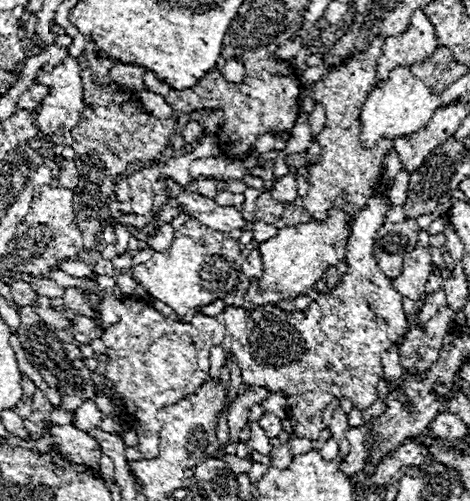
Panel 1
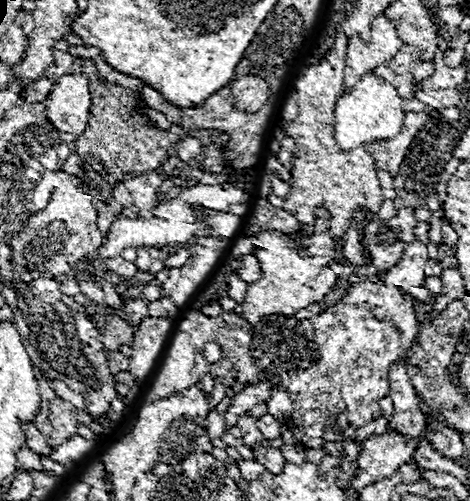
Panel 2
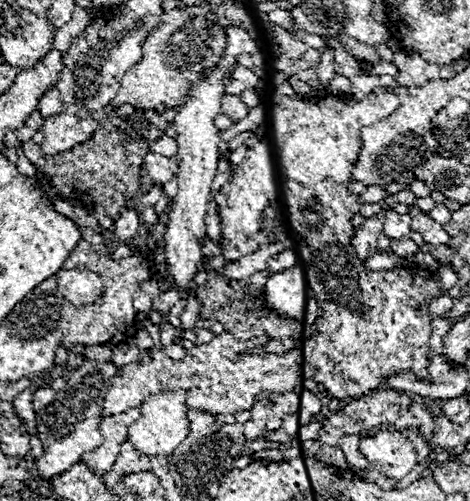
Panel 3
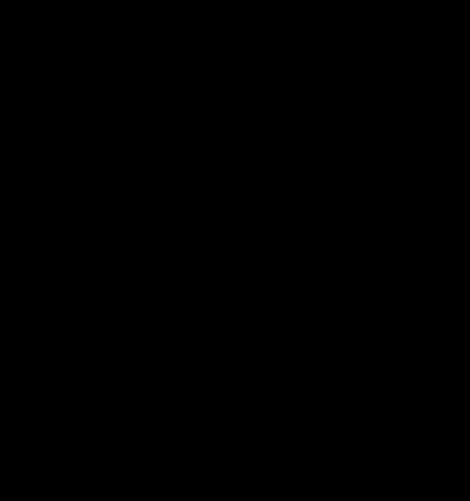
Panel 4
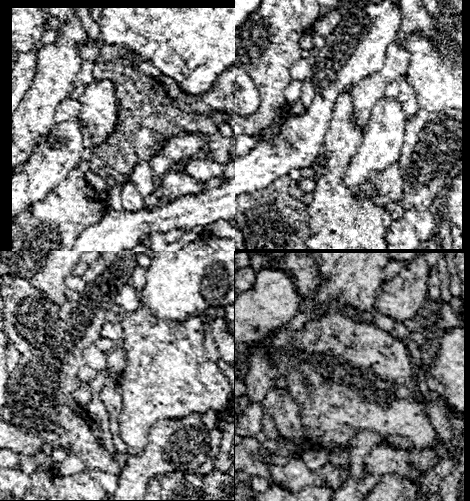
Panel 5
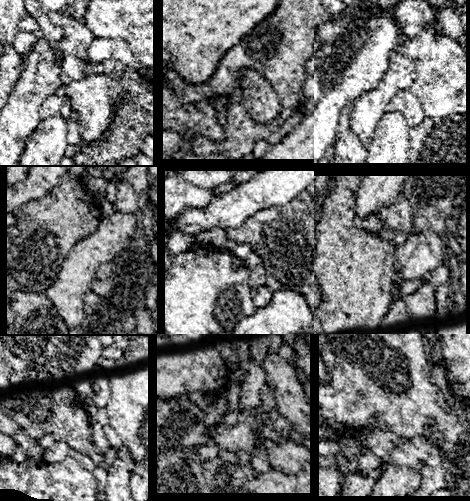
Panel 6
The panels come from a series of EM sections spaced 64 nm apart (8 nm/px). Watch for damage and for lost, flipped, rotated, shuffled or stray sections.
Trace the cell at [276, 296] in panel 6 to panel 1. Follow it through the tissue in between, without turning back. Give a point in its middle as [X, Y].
[293, 260]

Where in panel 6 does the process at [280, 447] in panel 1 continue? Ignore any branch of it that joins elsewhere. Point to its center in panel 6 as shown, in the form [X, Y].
[242, 438]

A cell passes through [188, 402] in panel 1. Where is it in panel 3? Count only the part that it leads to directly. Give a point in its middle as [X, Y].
[394, 146]

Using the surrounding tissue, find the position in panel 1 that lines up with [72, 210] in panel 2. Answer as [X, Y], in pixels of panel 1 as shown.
[55, 213]

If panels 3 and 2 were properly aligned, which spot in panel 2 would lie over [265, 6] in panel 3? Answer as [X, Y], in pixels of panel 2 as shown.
[32, 366]

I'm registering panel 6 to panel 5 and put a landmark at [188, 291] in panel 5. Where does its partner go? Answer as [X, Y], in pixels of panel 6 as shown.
[200, 313]

